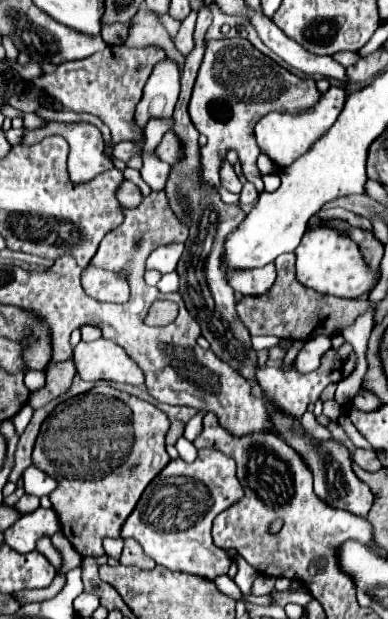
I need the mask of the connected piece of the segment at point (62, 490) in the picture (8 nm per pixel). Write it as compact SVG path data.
M105 382L75 396L71 404L69 400L57 404L49 418L45 418L35 440L31 464L59 482L59 486L49 494L49 500L53 502L61 532L81 556L103 556L103 538L119 538L121 524L133 512L143 490L171 460L165 452L167 430L169 418L165 412L145 400L111 388Z

